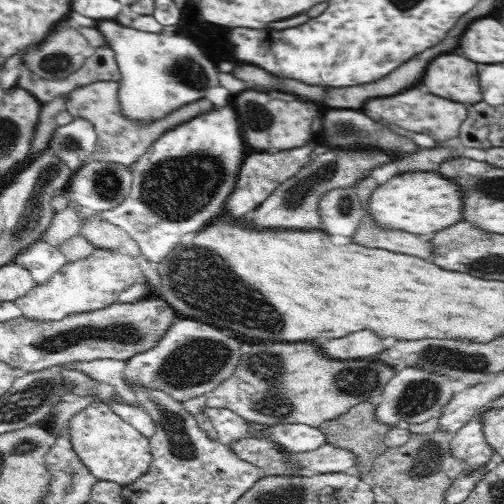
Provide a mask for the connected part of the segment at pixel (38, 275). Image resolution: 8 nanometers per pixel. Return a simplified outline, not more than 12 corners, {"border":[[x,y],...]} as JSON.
{"border":[[43,240],[22,250],[13,262],[27,268],[38,285],[68,263]]}

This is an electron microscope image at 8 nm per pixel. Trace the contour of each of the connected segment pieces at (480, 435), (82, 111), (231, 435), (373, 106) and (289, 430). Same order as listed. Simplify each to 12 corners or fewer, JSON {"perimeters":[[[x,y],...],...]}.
{"perimeters":[[[480,414],[452,438],[452,454],[466,463],[464,477],[488,464],[494,451]],[[118,82],[78,86],[66,98],[73,118],[95,126],[89,161],[129,167],[176,122],[212,106],[196,100],[154,122],[119,109]],[[204,406],[220,442],[256,434],[233,410]],[[420,90],[374,98],[374,120],[429,134],[441,143],[459,135],[466,105]],[[264,425],[263,434],[287,452],[310,452],[326,444],[318,428]]]}

